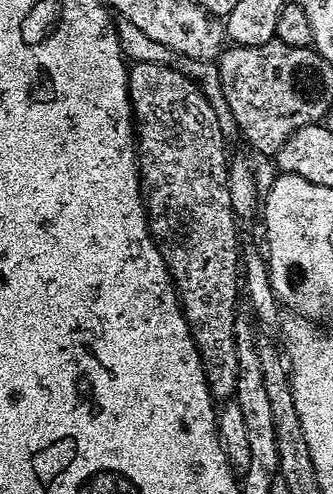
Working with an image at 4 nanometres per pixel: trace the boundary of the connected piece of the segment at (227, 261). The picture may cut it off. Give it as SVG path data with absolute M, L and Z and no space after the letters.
M149 61L135 62L128 71L128 94L132 100L132 112L134 114L134 128L138 142L140 162L140 187L144 195L144 207L148 210L148 229L152 232L152 238L156 241L158 251L170 271L172 281L176 285L176 293L180 296L180 307L184 311L194 343L200 352L200 358L204 364L204 374L208 380L208 389L217 402L224 403L235 394L238 383L238 351L236 350L236 339L234 337L234 323L238 306L236 306L236 296L242 293L242 277L238 270L241 268L241 246L236 239L236 224L238 218L232 211L230 203L230 191L228 190L228 167L230 156L224 150L226 138L218 127L218 118L214 115L214 107L210 105L210 99L202 92L194 82L186 76L183 71L173 67L171 64L159 65Z

